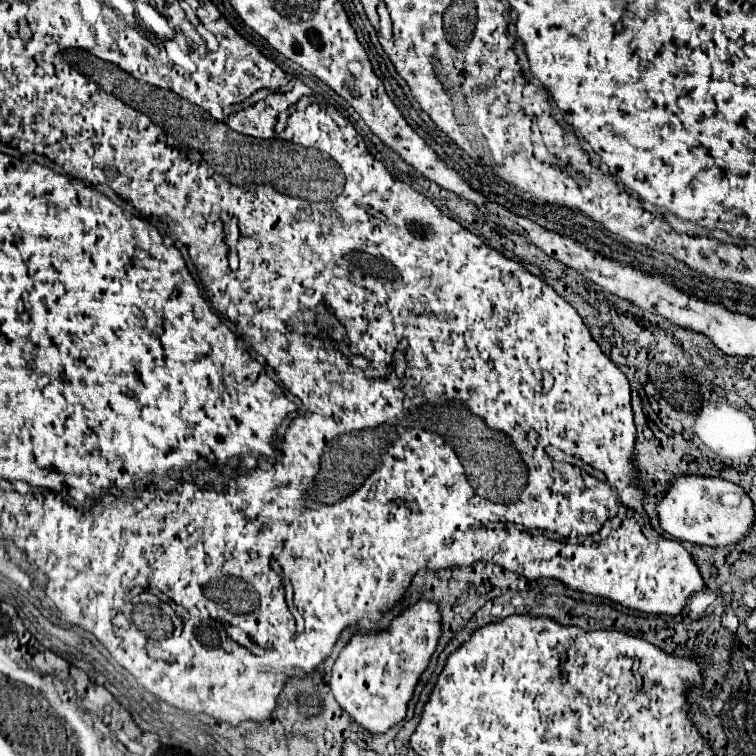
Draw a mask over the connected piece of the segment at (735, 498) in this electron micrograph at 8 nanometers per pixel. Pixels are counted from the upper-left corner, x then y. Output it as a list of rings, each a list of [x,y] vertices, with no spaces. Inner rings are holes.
[[[679,476],[669,486],[667,494],[657,506],[661,528],[677,540],[701,546],[735,546],[741,544],[755,528],[755,508],[747,492],[727,480],[709,476]],[[707,486],[711,490],[707,492]]]

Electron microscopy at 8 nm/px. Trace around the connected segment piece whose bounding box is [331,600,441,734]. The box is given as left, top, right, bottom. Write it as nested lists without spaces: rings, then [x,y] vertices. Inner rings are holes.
[[[419,600],[415,606],[407,608],[401,612],[389,626],[387,632],[381,634],[355,634],[351,642],[343,648],[339,654],[335,666],[333,666],[333,676],[331,676],[331,692],[339,706],[365,730],[373,734],[387,732],[395,724],[399,724],[405,718],[407,712],[407,702],[411,700],[413,688],[421,676],[421,672],[427,668],[431,654],[435,652],[437,640],[441,636],[441,616],[437,610],[435,602]]]

